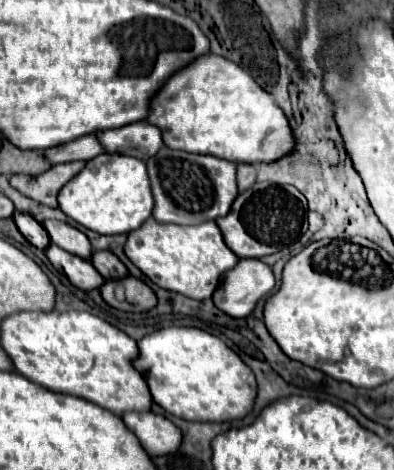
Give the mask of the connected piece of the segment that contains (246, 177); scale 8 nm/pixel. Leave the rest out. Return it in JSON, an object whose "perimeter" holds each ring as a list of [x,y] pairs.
{"perimeter":[[[238,164],[238,190],[248,190],[256,182],[256,168],[250,164]]]}

